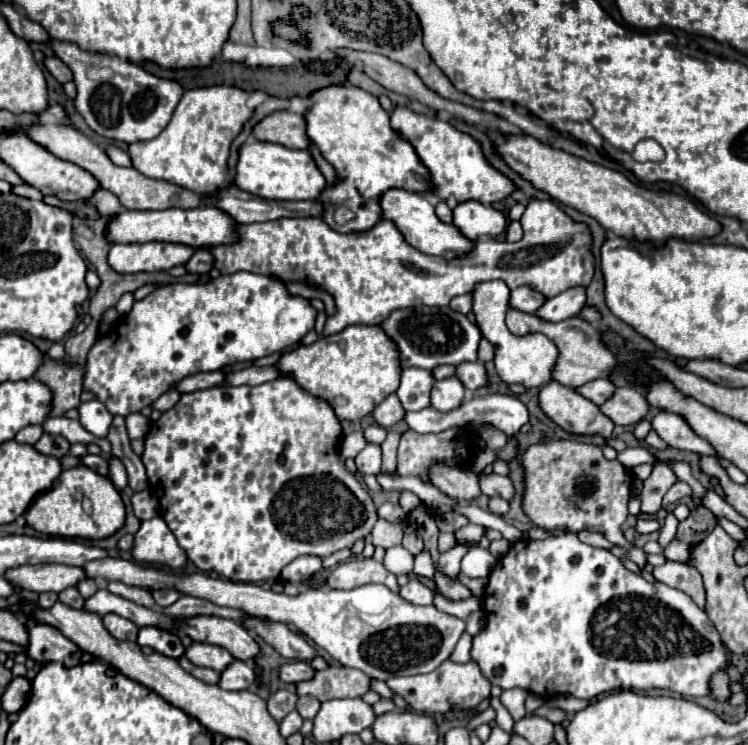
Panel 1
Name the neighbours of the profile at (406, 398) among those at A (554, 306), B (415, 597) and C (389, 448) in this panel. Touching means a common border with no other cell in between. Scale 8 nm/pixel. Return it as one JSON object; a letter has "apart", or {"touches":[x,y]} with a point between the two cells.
{"A":"apart","B":"apart","C":"apart"}

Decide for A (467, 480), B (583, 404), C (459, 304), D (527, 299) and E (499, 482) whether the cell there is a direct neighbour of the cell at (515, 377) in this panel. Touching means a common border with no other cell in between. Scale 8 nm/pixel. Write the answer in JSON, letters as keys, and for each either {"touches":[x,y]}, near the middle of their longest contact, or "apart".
{"A":"apart","B":{"touches":[544,384]},"C":{"touches":[473,301]},"D":{"touches":[509,299]},"E":"apart"}

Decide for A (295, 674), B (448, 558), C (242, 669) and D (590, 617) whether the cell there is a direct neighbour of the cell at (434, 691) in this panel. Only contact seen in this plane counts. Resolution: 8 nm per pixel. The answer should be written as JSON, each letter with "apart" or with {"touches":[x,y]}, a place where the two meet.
{"A":"apart","B":"apart","C":"apart","D":{"touches":[481,671]}}

